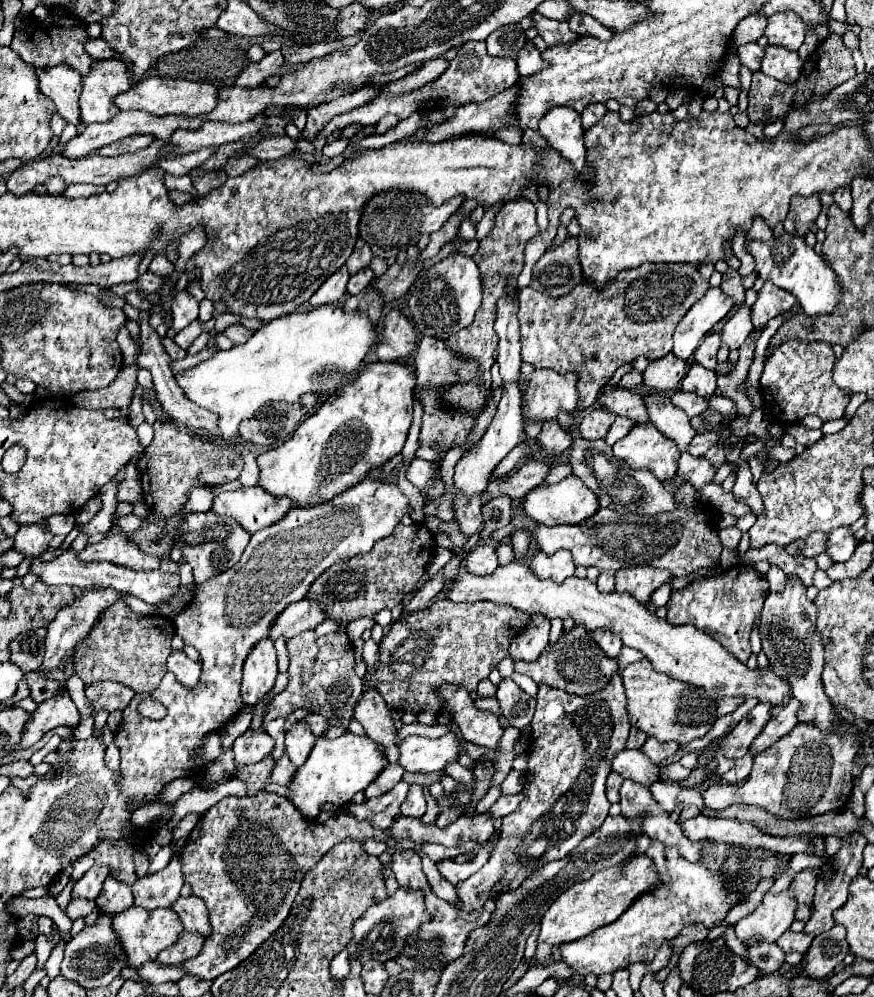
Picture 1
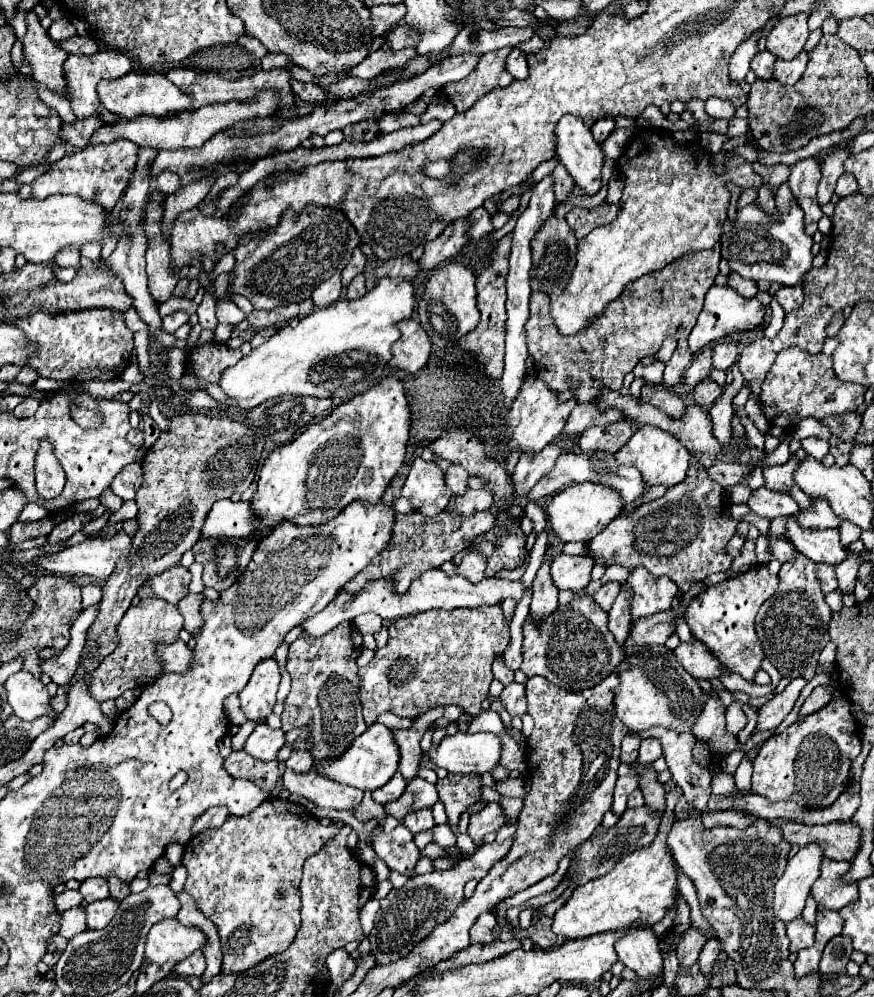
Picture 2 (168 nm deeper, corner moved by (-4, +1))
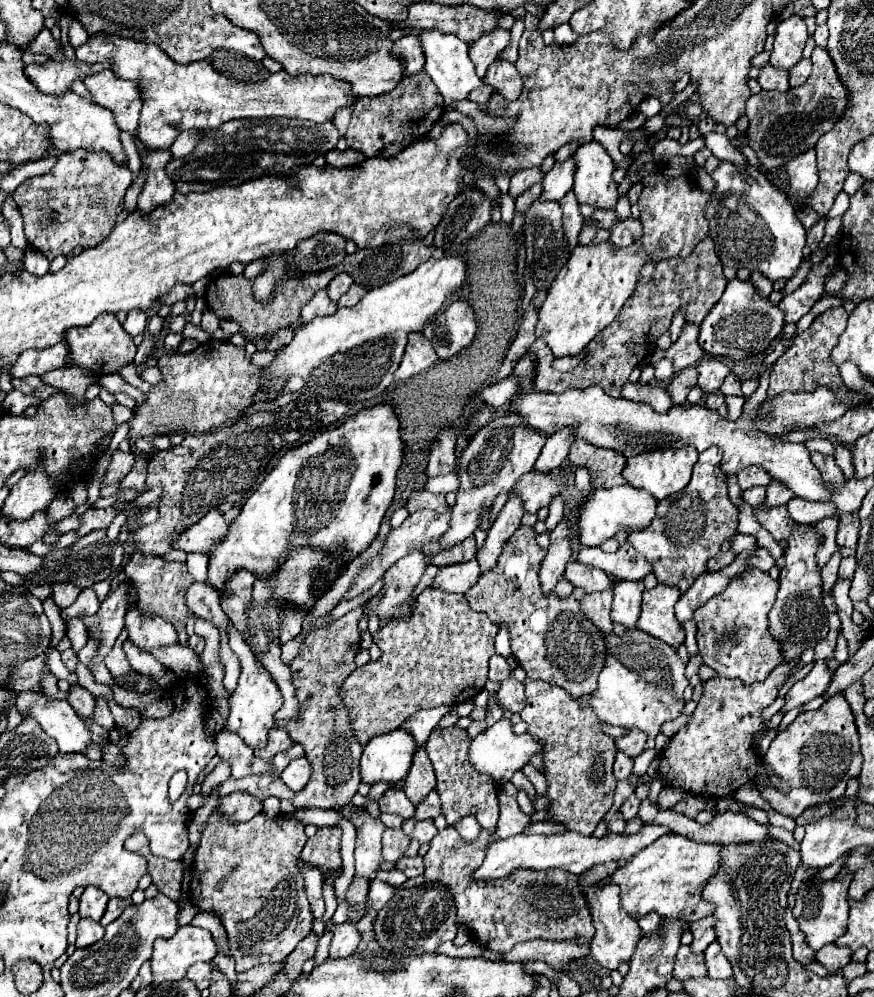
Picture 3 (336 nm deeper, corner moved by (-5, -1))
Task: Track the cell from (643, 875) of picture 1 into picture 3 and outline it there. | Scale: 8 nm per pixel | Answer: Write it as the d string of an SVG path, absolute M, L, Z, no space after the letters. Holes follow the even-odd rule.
M664 834L602 882L620 886L620 904L632 918L658 912L662 918L682 918L690 924L712 914L712 904L704 902L700 894L706 880L718 870L720 848L720 844L698 844L686 836Z

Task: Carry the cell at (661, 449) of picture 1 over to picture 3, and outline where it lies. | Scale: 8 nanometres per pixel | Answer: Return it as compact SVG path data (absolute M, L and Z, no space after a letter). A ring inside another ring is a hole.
M666 448L666 450L648 450L648 452L640 452L638 456L632 456L626 460L626 468L622 472L622 476L626 478L626 482L634 488L646 490L650 492L656 500L668 498L670 494L680 492L692 476L692 466L698 460L698 452L694 448Z

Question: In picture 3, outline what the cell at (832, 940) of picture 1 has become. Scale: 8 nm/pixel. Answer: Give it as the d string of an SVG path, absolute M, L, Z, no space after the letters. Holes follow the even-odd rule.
M826 944L824 948L820 948L816 952L816 960L830 972L830 974L836 974L840 972L848 962L850 962L850 956L852 952L848 948L840 948L836 944Z

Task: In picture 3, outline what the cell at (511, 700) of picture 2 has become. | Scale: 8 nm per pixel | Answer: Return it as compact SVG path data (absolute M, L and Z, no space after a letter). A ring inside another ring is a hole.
M508 678L502 682L500 690L496 692L496 702L504 708L504 710L510 710L510 712L522 712L524 708L524 684L514 680L514 678Z

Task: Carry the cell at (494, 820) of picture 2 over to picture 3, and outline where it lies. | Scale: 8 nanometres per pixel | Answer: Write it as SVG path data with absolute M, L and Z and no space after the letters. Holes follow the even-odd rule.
M464 816L464 820L458 820L454 828L460 832L460 836L466 842L474 842L482 832L482 828L480 828L480 824L478 824L478 820L474 816Z

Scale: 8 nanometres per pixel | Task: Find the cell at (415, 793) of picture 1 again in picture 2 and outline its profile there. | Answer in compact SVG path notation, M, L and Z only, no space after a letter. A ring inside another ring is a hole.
M423 808L423 810L407 814L407 818L403 818L403 826L407 826L413 834L431 830L435 826L433 816L431 816L431 808Z

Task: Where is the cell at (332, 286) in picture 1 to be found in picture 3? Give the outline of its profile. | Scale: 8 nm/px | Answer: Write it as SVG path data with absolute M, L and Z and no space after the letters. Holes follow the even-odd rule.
M324 288L324 290L316 292L316 296L304 306L302 322L306 324L306 322L310 322L310 320L316 318L316 316L328 316L328 314L336 312L336 308L338 308L338 306L328 298L328 290Z

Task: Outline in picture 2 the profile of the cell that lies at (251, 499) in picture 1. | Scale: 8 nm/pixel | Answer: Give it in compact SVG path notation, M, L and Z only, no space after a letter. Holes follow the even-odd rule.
M219 500L209 510L201 534L203 538L247 538L255 526L257 518L253 518L249 502Z

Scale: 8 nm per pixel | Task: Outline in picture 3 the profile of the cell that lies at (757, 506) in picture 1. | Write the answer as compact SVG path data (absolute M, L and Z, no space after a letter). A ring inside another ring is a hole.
M794 496L794 498L786 504L786 510L790 512L790 516L792 516L796 522L808 524L808 526L812 526L814 522L818 522L820 518L834 516L832 504L808 502L808 500L802 500L802 498L798 498L798 496Z

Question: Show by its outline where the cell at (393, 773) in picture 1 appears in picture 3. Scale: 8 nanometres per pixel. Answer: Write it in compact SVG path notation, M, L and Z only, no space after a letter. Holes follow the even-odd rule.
M398 786L388 788L388 790L380 796L378 804L380 804L380 810L382 810L382 812L398 814L398 816L402 816L404 820L412 818L412 812L414 812L414 804L408 800L408 796L404 796L404 790L398 788Z

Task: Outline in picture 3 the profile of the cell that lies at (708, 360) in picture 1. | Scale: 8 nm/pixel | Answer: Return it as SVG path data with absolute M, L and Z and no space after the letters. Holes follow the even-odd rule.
M690 366L690 368L684 368L682 372L678 372L670 386L668 386L668 392L672 396L672 402L674 404L684 404L686 402L686 396L690 392L692 386L696 386L696 380L698 380L698 370L696 366Z

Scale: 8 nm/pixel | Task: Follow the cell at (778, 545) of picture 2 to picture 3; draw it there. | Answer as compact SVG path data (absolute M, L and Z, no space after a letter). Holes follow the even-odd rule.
M758 548L756 554L748 560L748 564L754 566L754 568L760 568L762 572L768 572L772 566L776 566L776 560L766 548Z

